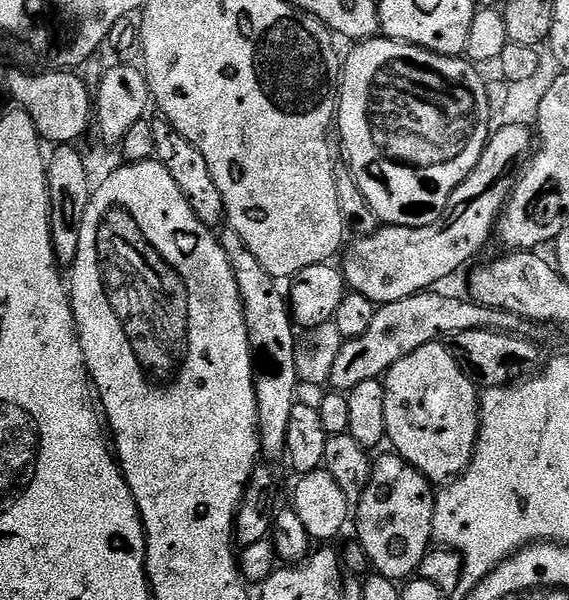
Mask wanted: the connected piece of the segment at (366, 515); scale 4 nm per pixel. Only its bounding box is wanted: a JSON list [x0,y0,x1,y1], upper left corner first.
[356,454,436,582]

